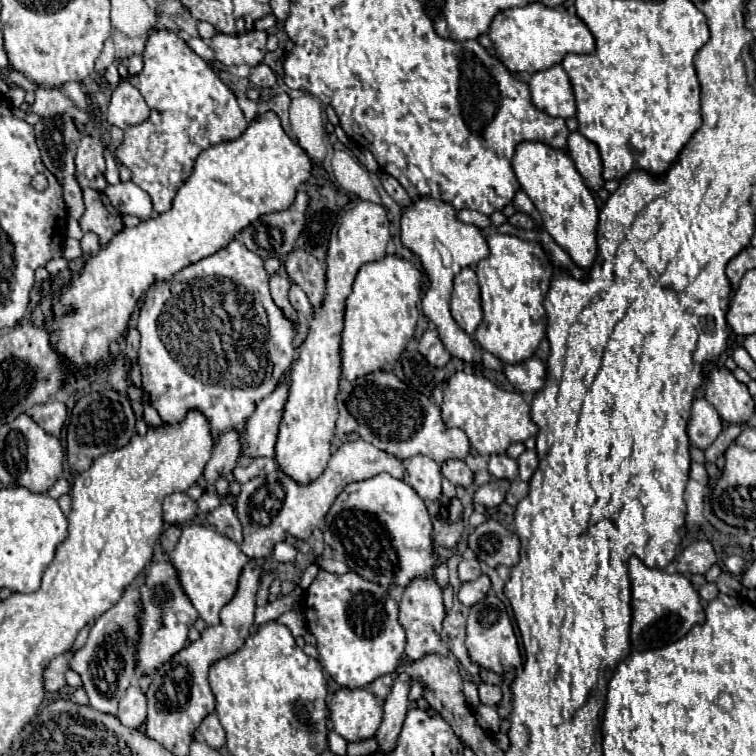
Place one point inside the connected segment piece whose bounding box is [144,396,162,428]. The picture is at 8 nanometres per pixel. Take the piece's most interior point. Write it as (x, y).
(151, 417)

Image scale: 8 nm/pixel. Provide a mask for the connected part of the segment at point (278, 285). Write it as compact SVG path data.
M274 274L270 278L270 292L272 292L272 300L276 302L276 306L280 306L284 310L284 314L290 320L298 320L298 314L294 312L294 308L288 302L288 290L290 290L290 278L288 276L280 276Z

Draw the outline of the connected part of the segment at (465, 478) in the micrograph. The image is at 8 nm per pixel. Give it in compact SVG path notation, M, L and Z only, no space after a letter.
M456 458L446 460L442 464L442 476L446 476L452 484L462 486L462 488L468 488L472 484L472 478L474 478L474 474L466 466L466 462L464 460L456 460Z

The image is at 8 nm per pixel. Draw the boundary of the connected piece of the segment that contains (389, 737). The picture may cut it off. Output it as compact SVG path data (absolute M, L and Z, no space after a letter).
M406 672L396 674L390 696L386 696L384 700L382 724L376 732L380 752L390 752L396 746L396 738L408 712L408 692L410 692L410 676L406 676Z

